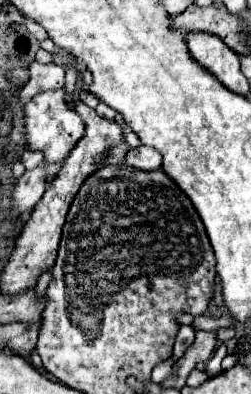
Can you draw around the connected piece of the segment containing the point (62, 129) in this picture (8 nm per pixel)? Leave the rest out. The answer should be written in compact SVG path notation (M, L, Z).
M64 89L44 91L44 93L34 95L32 101L24 105L26 149L42 151L46 157L46 163L58 163L60 159L66 159L66 155L72 151L72 147L84 135L84 123L82 123L80 115L66 105L64 95L66 95Z

